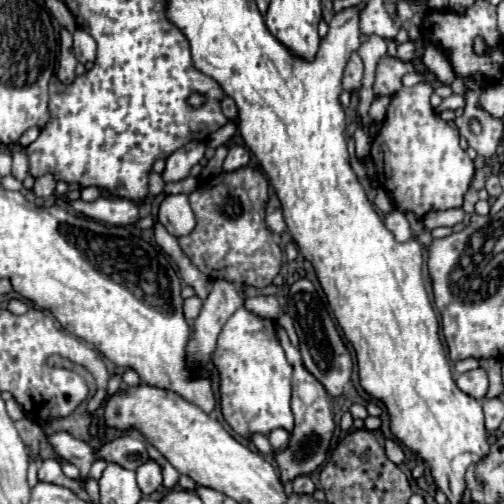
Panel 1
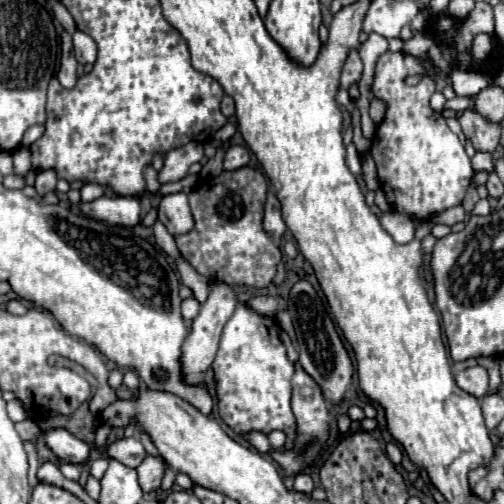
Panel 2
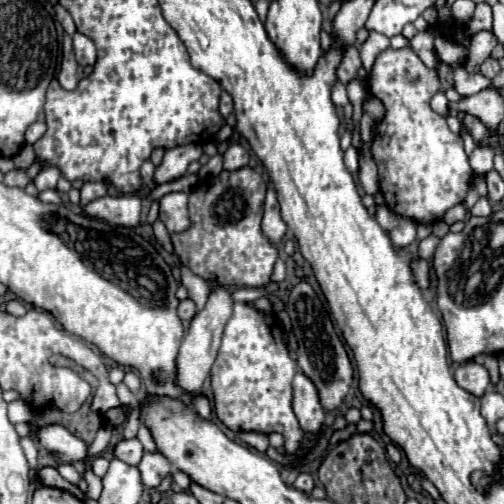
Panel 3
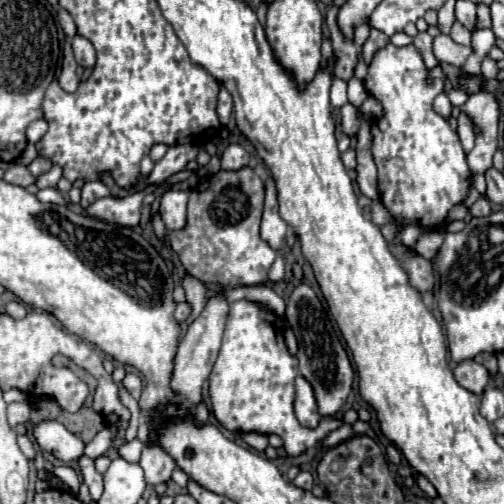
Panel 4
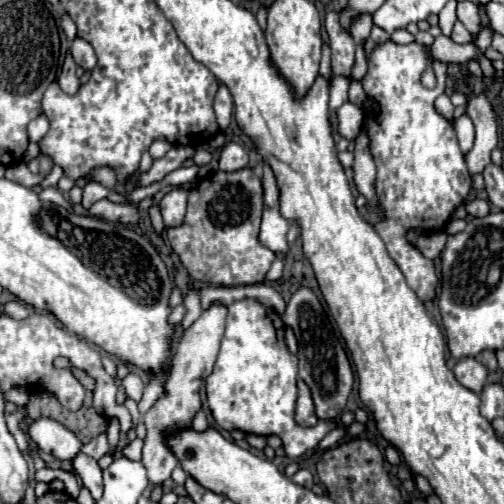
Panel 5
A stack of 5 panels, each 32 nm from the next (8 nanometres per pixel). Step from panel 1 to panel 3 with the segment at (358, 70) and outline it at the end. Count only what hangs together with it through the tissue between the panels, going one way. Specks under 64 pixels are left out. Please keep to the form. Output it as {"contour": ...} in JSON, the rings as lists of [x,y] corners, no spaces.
{"contour":[[[348,46],[346,52],[344,52],[344,60],[342,60],[340,68],[338,68],[338,80],[344,86],[348,86],[350,80],[356,80],[358,78],[356,72],[360,70],[360,66],[362,66],[362,60],[358,56],[358,48],[356,46]]]}

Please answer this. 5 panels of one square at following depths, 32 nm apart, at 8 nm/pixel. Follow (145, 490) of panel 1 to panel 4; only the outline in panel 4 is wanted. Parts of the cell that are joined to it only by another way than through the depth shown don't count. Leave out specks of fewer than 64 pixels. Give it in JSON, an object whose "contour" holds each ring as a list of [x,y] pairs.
{"contour":[[[150,426],[150,436],[154,446],[152,448],[144,448],[142,458],[140,458],[140,468],[144,470],[144,480],[148,486],[156,486],[160,482],[170,480],[170,474],[174,472],[176,464],[174,460],[156,444],[156,436],[154,436],[154,428]]]}

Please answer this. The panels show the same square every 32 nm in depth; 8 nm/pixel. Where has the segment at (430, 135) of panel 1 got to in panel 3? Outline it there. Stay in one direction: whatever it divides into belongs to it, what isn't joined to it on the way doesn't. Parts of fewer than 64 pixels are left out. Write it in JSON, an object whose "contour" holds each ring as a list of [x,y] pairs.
{"contour":[[[410,48],[384,50],[376,58],[376,64],[374,64],[372,76],[370,76],[370,84],[368,84],[370,94],[376,96],[378,100],[382,100],[382,104],[386,108],[384,120],[376,124],[374,142],[370,148],[374,162],[378,166],[380,190],[382,190],[386,204],[392,212],[406,216],[418,224],[432,224],[432,222],[440,220],[440,216],[448,208],[460,204],[466,198],[466,192],[474,178],[474,172],[468,164],[468,156],[462,148],[462,140],[448,128],[446,118],[436,114],[430,108],[430,100],[438,92],[438,86],[440,86],[438,72],[428,70]]]}

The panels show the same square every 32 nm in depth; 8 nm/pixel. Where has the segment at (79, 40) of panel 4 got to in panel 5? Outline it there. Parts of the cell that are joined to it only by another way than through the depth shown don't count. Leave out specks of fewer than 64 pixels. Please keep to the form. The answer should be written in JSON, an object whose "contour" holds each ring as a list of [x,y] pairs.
{"contour":[[[74,38],[70,50],[72,50],[72,56],[74,56],[74,60],[76,60],[78,66],[82,66],[86,70],[92,70],[96,66],[94,48],[84,38]]]}

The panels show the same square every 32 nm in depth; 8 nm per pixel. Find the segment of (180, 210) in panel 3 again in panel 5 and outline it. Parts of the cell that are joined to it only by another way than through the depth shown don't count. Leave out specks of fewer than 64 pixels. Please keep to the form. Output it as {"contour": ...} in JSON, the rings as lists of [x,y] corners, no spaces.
{"contour":[[[178,188],[164,194],[164,198],[160,200],[160,212],[162,212],[166,228],[174,228],[176,224],[184,222],[186,198],[188,198],[188,194],[184,190],[178,190]]]}

